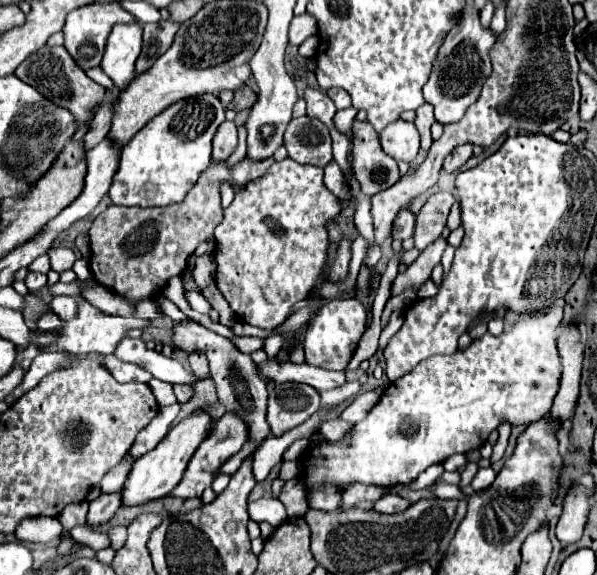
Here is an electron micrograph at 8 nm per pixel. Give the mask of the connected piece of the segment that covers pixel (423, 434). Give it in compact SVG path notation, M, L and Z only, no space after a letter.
M548 308L526 318L520 318L512 324L510 330L500 336L486 332L482 338L474 340L466 350L458 350L452 356L430 356L422 360L412 372L392 382L384 392L380 402L372 412L356 424L348 442L330 444L318 442L308 448L308 454L302 458L302 466L308 474L302 474L308 490L318 490L322 486L346 488L352 482L374 484L374 486L396 486L412 484L420 472L428 466L444 462L448 456L460 452L468 454L470 450L482 448L490 432L496 430L502 422L512 426L528 426L544 418L560 386L562 366L556 348L556 328L562 322L562 308Z

